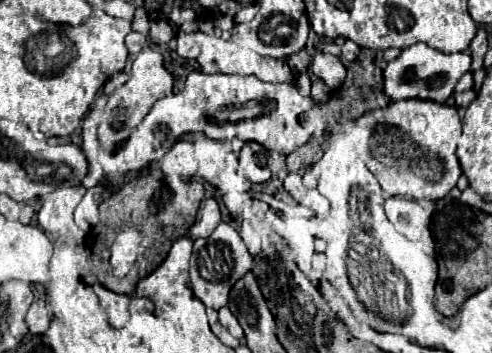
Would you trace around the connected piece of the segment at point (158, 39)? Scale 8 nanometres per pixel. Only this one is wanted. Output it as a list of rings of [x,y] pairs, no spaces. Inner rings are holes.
[[[158,21],[158,23],[152,23],[150,25],[148,37],[150,37],[150,41],[154,41],[158,45],[164,45],[170,39],[174,39],[174,29],[166,21]]]

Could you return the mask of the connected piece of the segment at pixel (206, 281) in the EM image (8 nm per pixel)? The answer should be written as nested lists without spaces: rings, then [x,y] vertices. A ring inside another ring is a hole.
[[[220,223],[212,235],[204,239],[194,239],[194,255],[190,261],[190,283],[192,283],[192,293],[196,299],[200,299],[206,307],[218,311],[226,305],[228,293],[234,287],[234,283],[244,277],[252,269],[252,255],[248,253],[244,241],[240,239],[240,233],[228,225]]]

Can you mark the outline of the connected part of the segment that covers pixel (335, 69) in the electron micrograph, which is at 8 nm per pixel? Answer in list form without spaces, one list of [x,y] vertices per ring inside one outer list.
[[[316,53],[312,57],[312,73],[324,81],[330,89],[339,88],[346,77],[346,67],[340,57],[334,57],[330,53]]]

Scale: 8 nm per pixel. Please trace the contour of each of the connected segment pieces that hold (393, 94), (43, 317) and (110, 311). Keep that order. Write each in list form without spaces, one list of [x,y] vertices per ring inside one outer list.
[[[416,43],[398,53],[396,59],[388,63],[384,69],[384,93],[390,101],[400,99],[424,99],[446,103],[454,95],[456,81],[470,71],[470,57],[466,53],[438,53],[436,49],[428,47],[426,43]]]
[[[32,303],[30,309],[28,309],[28,313],[26,313],[26,325],[28,325],[28,329],[30,329],[32,335],[44,333],[48,329],[48,325],[50,325],[48,311],[40,303]]]
[[[94,285],[92,289],[98,295],[100,305],[104,307],[104,311],[108,315],[108,323],[114,329],[122,327],[128,321],[128,297],[126,295],[116,295],[116,293],[100,287],[100,285]]]

